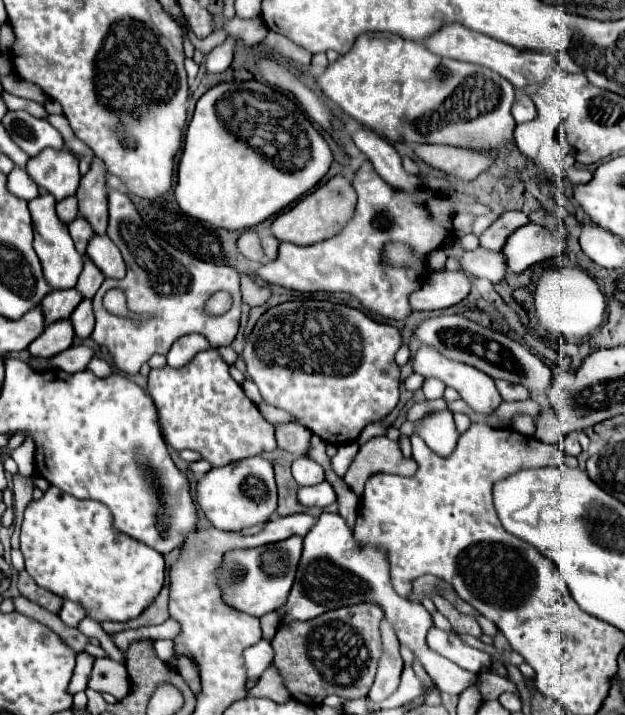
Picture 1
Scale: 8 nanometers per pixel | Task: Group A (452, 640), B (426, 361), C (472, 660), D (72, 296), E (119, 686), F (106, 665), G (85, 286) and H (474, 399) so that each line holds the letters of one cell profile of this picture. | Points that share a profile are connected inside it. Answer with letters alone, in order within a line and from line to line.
A C
B H
D
E F
G

